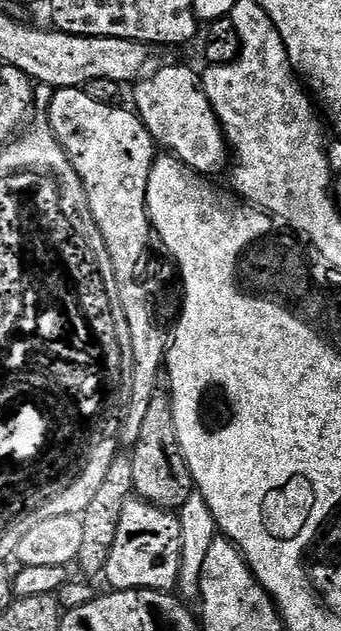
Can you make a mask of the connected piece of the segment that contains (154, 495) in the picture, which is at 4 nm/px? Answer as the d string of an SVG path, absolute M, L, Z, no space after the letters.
M159 383L153 390L153 399L149 402L149 411L141 421L141 434L135 447L130 449L131 484L135 487L134 495L147 500L158 508L178 510L185 502L193 499L193 481L191 472L183 457L181 446L177 442L177 426L173 422L171 390L166 383Z

